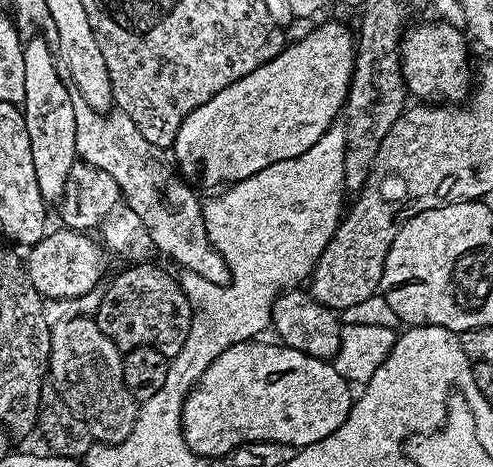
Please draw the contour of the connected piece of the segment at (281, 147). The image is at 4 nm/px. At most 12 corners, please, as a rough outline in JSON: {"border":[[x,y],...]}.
{"border":[[325,22],[182,120],[190,183],[247,180],[342,113],[354,35]]}

